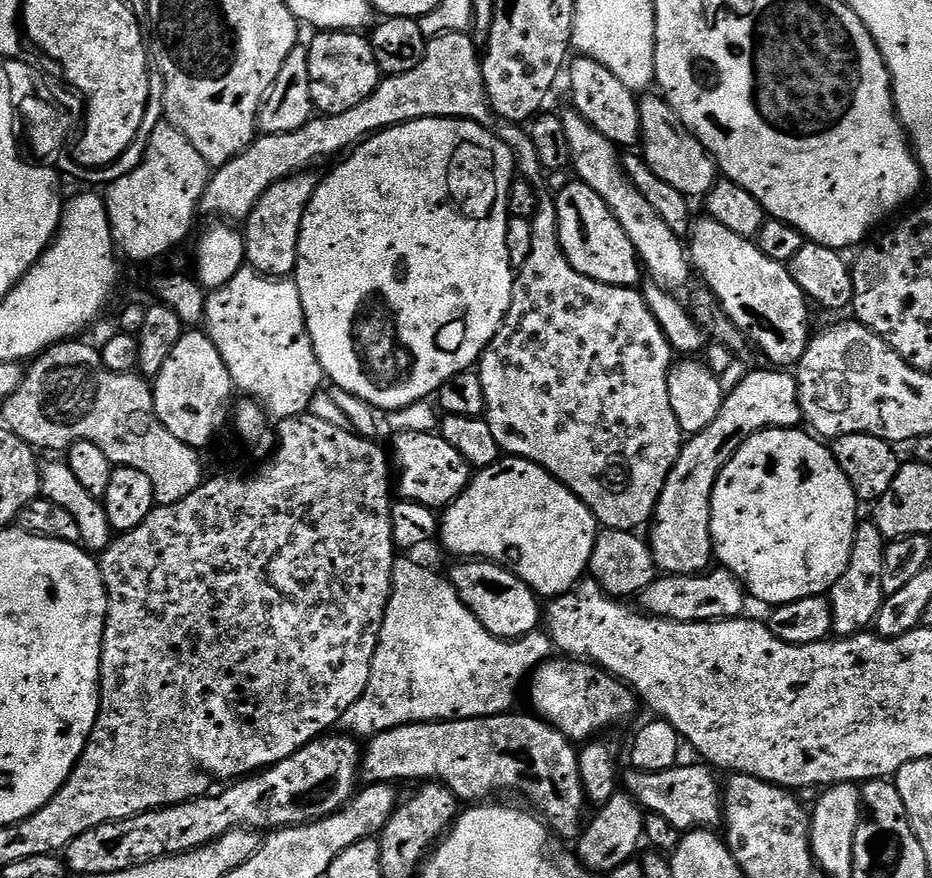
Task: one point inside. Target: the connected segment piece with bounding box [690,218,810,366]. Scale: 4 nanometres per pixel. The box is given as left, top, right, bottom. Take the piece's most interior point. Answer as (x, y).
(759, 296)

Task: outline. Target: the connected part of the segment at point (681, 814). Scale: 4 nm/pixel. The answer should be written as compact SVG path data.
M703 763L683 764L661 772L632 770L626 776L626 791L637 800L641 808L662 814L662 818L666 818L670 826L681 830L715 829L724 815L721 781L716 781L717 773Z

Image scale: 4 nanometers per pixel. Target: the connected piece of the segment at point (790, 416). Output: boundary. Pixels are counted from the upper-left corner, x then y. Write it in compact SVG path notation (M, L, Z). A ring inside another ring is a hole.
M764 366L761 372L748 372L732 389L727 389L717 417L700 433L689 435L680 445L678 462L666 478L666 486L656 503L656 513L652 516L650 543L652 557L657 569L670 576L699 576L711 569L714 564L712 551L712 491L730 458L756 432L763 428L794 428L801 423L798 386L795 375L788 370L777 370Z

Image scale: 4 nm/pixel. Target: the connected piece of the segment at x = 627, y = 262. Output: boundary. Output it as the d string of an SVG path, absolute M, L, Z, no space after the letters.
M579 182L571 183L554 196L558 234L570 266L574 266L578 274L594 278L594 282L619 288L636 288L641 283L642 265L626 230L618 226L618 218L614 218L610 206L606 206L606 202L602 202L602 198L598 198L590 186Z

